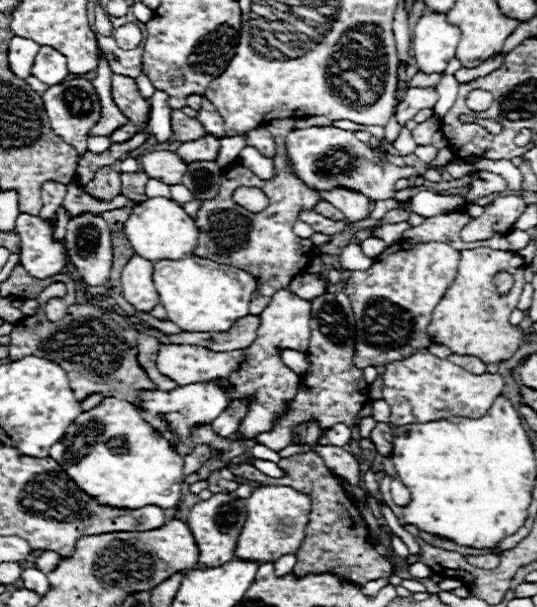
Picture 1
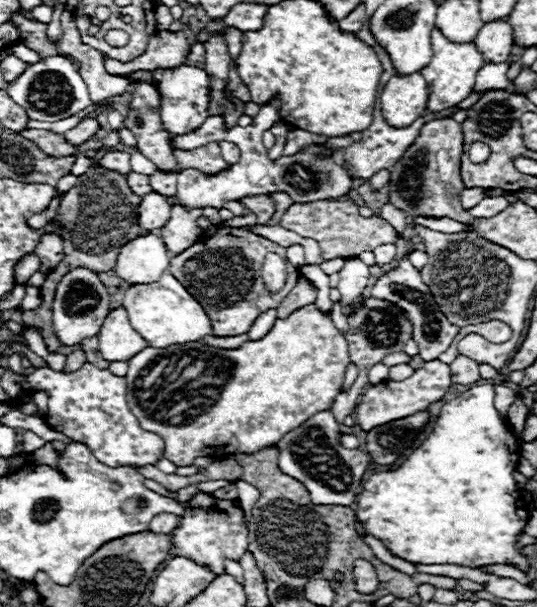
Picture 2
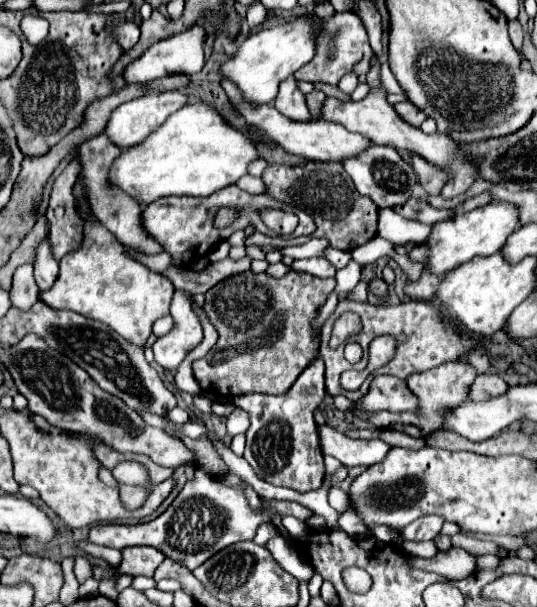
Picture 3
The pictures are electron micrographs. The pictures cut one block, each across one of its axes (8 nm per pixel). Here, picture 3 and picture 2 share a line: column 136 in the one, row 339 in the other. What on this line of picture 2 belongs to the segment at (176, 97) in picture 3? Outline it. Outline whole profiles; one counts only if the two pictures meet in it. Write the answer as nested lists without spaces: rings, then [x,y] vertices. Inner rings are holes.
[[[124,308],[110,310],[108,318],[104,320],[100,332],[100,354],[108,362],[126,362],[140,350],[148,346],[136,330],[132,330],[132,324],[128,322],[128,314]]]

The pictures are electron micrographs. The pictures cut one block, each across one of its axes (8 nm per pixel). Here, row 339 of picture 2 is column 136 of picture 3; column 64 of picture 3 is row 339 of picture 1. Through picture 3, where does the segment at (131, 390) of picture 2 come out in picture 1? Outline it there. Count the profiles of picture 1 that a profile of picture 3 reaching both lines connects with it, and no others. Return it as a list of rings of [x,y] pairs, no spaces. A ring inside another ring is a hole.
[[[278,290],[272,296],[272,302],[260,314],[258,338],[248,348],[214,352],[210,348],[194,344],[160,344],[156,368],[166,378],[174,380],[178,386],[220,380],[222,388],[234,388],[234,392],[228,398],[230,402],[252,396],[248,414],[242,418],[238,426],[238,438],[250,440],[256,438],[258,434],[270,432],[276,416],[286,410],[286,400],[294,400],[298,392],[300,378],[282,362],[280,350],[290,348],[306,354],[308,340],[310,340],[310,302],[298,298],[290,290]]]

